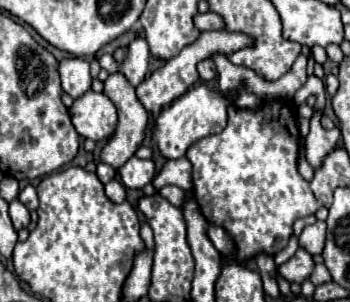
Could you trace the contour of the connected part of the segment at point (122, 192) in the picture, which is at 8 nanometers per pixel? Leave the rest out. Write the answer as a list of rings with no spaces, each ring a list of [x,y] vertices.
[[[112,180],[106,184],[106,196],[112,200],[112,202],[122,202],[126,198],[126,188],[120,180]]]

